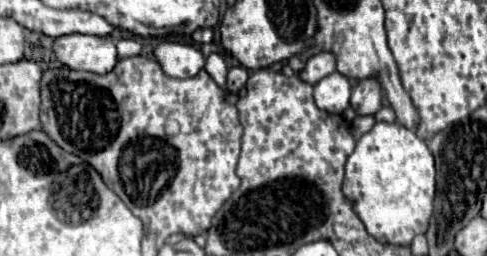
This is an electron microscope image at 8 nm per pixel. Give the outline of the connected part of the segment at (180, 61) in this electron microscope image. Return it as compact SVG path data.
M161 42L155 48L155 58L163 64L163 72L173 78L191 78L205 68L205 56L191 44Z

